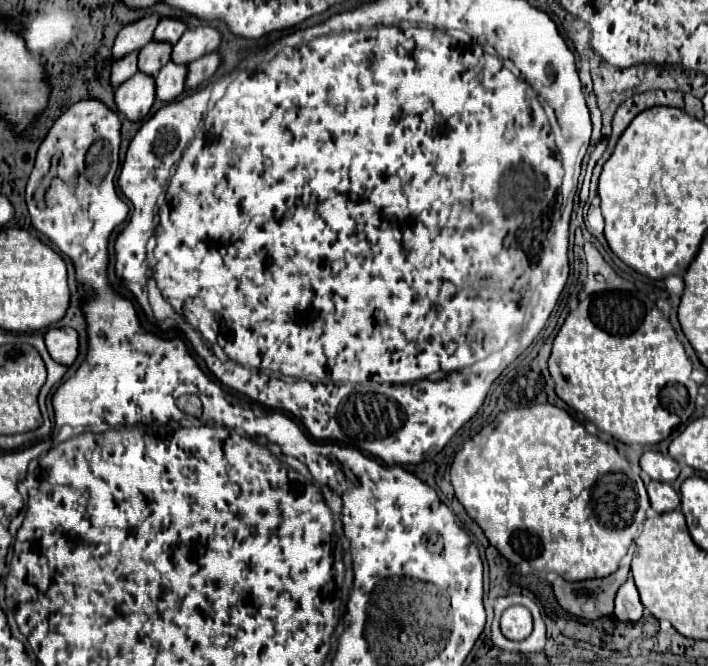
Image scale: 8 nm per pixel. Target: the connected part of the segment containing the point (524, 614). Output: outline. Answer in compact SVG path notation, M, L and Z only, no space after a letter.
M513 605L509 607L503 617L501 617L501 631L507 639L511 641L521 641L527 635L531 635L533 629L533 621L531 621L531 613L527 607L523 605Z

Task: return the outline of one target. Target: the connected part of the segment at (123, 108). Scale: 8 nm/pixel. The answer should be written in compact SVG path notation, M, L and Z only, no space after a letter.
M135 73L127 83L115 91L117 111L123 113L129 121L139 123L151 111L155 101L155 81L145 73Z

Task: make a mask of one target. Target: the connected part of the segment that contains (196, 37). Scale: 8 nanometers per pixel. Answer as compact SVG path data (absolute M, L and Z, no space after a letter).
M197 27L197 29L185 31L185 35L173 47L171 61L177 61L177 65L189 65L199 57L213 53L219 47L219 43L221 43L221 35L217 29Z

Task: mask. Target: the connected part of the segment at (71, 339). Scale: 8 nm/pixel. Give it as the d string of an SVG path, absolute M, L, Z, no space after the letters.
M49 329L45 333L45 345L49 355L61 365L71 365L77 359L79 341L75 329Z

